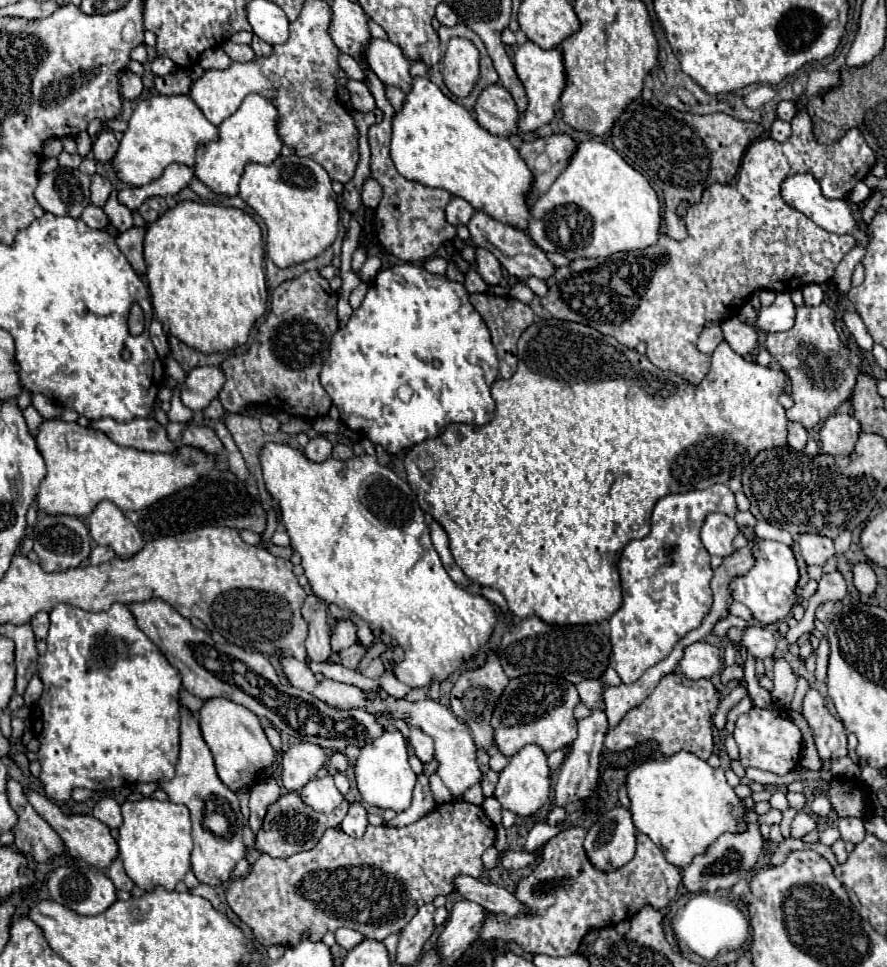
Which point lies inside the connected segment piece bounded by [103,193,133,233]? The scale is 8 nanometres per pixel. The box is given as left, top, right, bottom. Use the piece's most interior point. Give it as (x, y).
(120, 217)

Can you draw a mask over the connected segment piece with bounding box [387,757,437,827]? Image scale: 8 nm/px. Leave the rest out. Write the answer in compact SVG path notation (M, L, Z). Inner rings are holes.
M433 757L433 763L423 763L423 773L417 775L417 783L415 783L415 789L413 789L411 807L397 813L397 817L391 819L387 825L405 827L405 825L415 823L423 815L427 815L429 811L433 811L435 801L433 801L433 793L431 793L431 787L429 787L429 777L433 773L437 773L437 757Z

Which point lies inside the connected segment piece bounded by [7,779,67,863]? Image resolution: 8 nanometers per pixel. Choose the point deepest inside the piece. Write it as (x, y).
(33, 837)

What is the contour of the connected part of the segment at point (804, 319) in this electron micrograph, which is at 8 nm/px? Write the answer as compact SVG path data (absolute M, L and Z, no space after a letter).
M827 303L819 307L797 307L795 325L783 333L769 333L765 347L791 379L795 405L787 411L787 419L799 421L805 429L811 429L849 399L861 361L839 341L833 327L833 311Z

